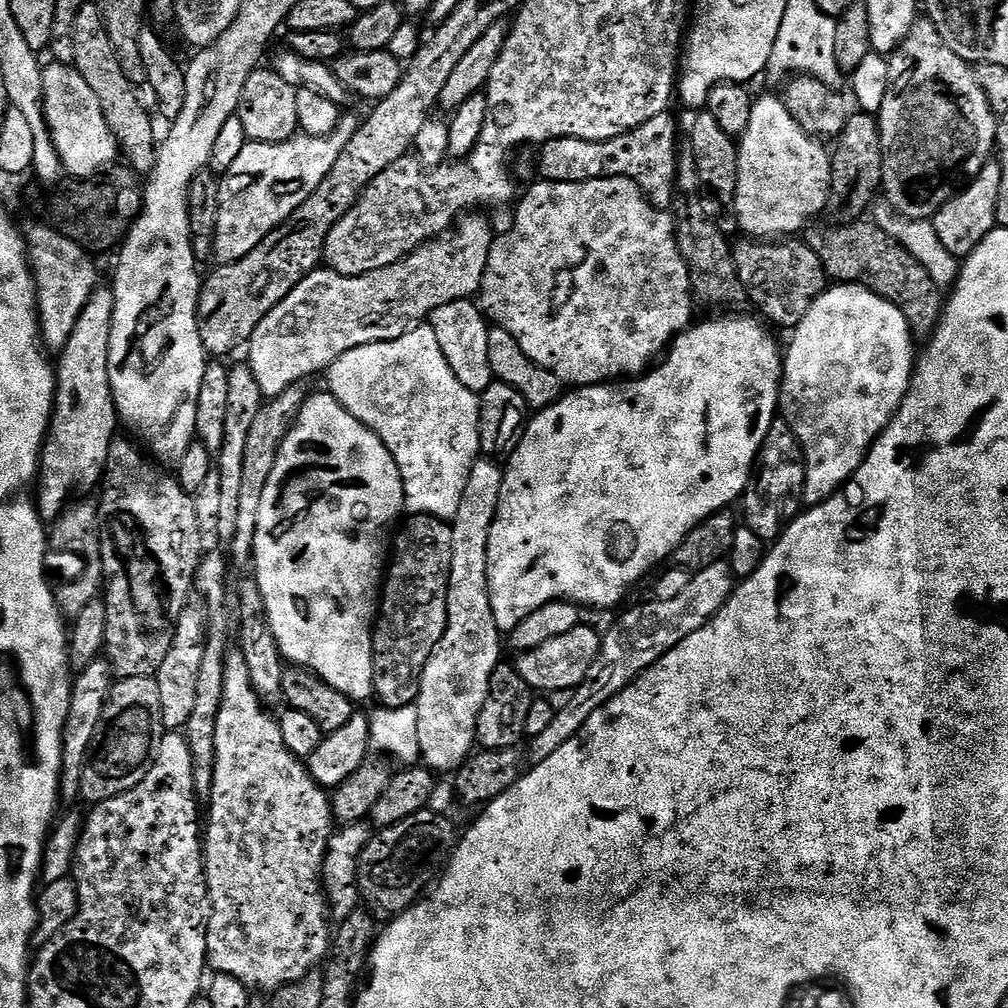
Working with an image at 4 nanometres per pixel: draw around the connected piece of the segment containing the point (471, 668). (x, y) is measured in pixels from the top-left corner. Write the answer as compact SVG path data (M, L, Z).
M477 458L470 470L470 478L466 478L462 506L458 506L456 519L451 521L452 561L448 583L448 628L444 632L444 637L438 642L430 662L424 667L424 673L420 679L420 693L415 703L418 710L420 759L429 769L437 773L448 771L451 773L473 755L478 714L482 710L482 702L486 702L492 671L497 665L492 661L492 652L502 652L502 642L500 642L502 633L494 622L488 597L488 539L490 526L498 510L504 481L504 468L496 464L499 463L492 458Z

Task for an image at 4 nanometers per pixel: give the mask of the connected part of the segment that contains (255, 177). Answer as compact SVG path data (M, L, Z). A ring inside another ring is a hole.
M341 115L338 126L330 136L305 136L297 134L286 142L257 144L248 142L228 172L219 181L218 218L212 250L220 264L233 264L238 258L246 258L262 238L266 238L279 226L318 186L322 178L334 170L338 154L346 150L346 142L354 138L362 120L358 115Z

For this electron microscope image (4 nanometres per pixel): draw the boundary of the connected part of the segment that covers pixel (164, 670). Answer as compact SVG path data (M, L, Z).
M185 606L182 610L176 623L174 638L170 642L170 651L154 677L158 682L160 713L167 731L179 731L187 727L197 702L198 672L202 666L202 658L205 656L204 646L208 639L210 624L203 607L200 607L201 609L192 607Z

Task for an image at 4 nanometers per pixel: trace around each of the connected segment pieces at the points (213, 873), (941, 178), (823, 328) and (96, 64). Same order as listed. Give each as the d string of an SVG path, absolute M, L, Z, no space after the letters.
M232 650L224 658L224 681L222 682L222 700L214 730L214 764L212 766L212 791L207 797L206 827L202 832L202 851L204 853L204 878L208 881L208 947L207 967L221 976L238 978L250 990L261 988L264 994L271 994L277 988L285 988L303 980L309 972L317 967L329 954L330 947L330 913L328 901L324 898L324 886L320 883L320 867L324 862L324 850L328 839L334 831L332 819L332 801L329 793L308 772L308 765L301 757L286 750L286 742L282 742L282 730L279 719L271 716L269 709L260 701L258 694L250 686L250 672L246 670L246 658L242 658L239 650Z
M927 18L917 19L916 25L910 30L910 34L906 34L906 38L898 45L894 51L887 57L889 66L889 88L886 90L885 98L878 113L878 123L880 126L880 141L882 142L882 174L884 175L884 183L882 192L887 203L891 204L901 216L908 220L932 220L936 215L936 211L942 207L946 201L952 199L958 191L956 185L955 172L961 172L964 178L971 178L978 175L984 164L989 163L991 154L993 155L996 148L996 125L998 117L993 112L990 102L986 98L986 94L982 94L982 86L978 86L976 81L976 69L968 61L958 58L958 54L954 54L954 50L950 50L950 46L946 46L946 42L942 42L942 34L938 34L936 27L932 25L931 20Z
M837 283L829 287L816 301L810 310L806 310L806 318L791 333L792 341L782 356L782 375L780 377L780 403L778 412L783 419L788 421L788 425L794 430L794 434L800 443L800 449L804 451L804 498L803 503L811 506L821 504L829 496L836 495L843 489L849 477L856 472L858 466L864 460L865 454L873 442L880 436L880 431L892 420L892 415L896 412L896 407L902 402L904 392L908 389L908 383L912 380L912 369L914 367L914 352L912 356L912 340L914 333L908 327L906 318L898 306L894 306L886 298L874 294L870 289L864 288L860 284Z
M99 3L84 4L76 12L70 29L76 71L86 78L90 90L98 98L98 106L102 106L102 118L106 118L106 126L110 126L110 134L114 134L118 152L126 159L127 167L137 174L151 174L156 165L158 135L152 129L153 113L138 102L138 94L132 83L122 74L122 66L114 54L114 46L110 46L110 38L106 34L104 19L100 13Z

